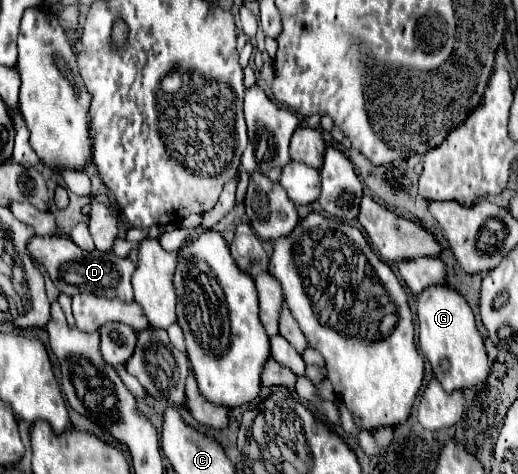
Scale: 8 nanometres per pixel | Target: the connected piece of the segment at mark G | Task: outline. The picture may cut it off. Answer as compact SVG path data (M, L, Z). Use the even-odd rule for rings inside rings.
M428 286L416 296L416 316L418 316L418 346L428 358L436 380L450 394L454 390L464 390L486 380L490 372L490 362L486 358L482 336L476 328L476 318L468 302L450 286Z

